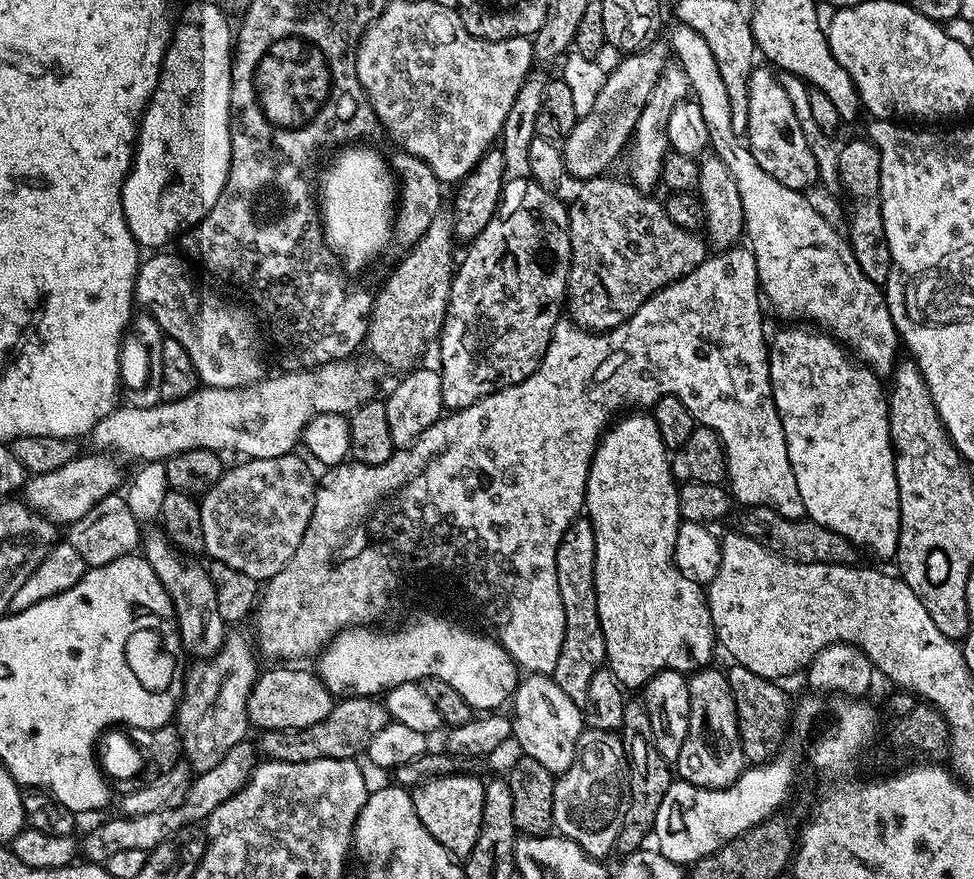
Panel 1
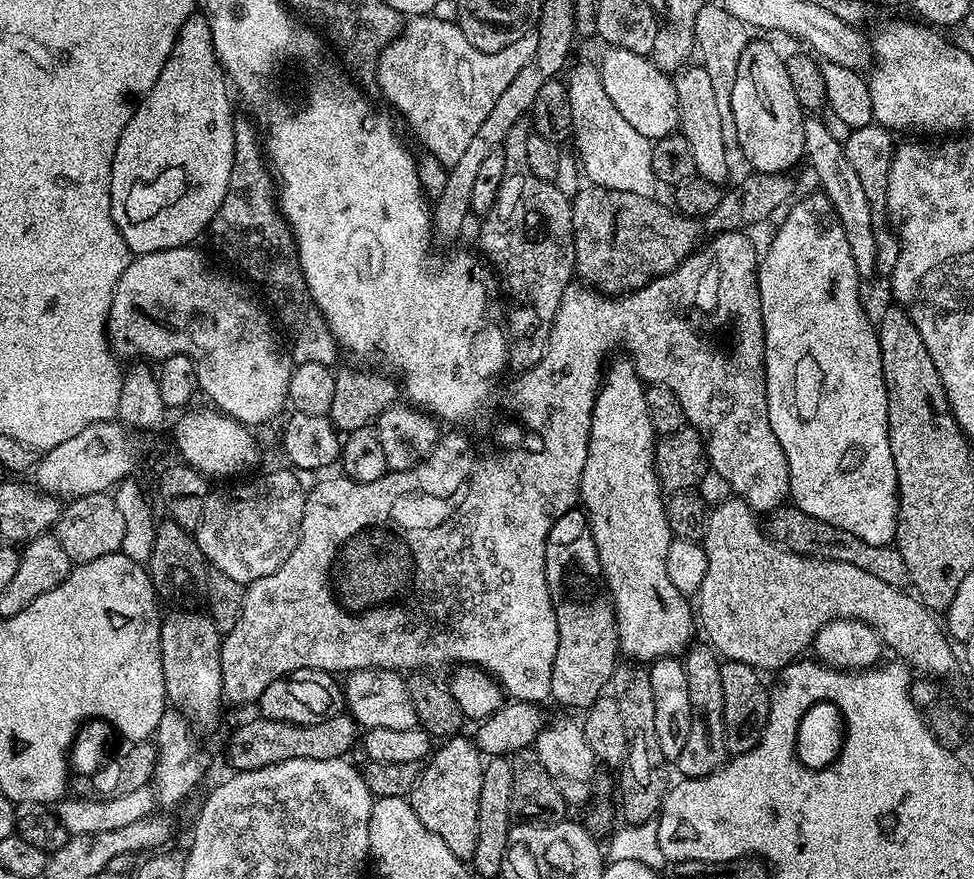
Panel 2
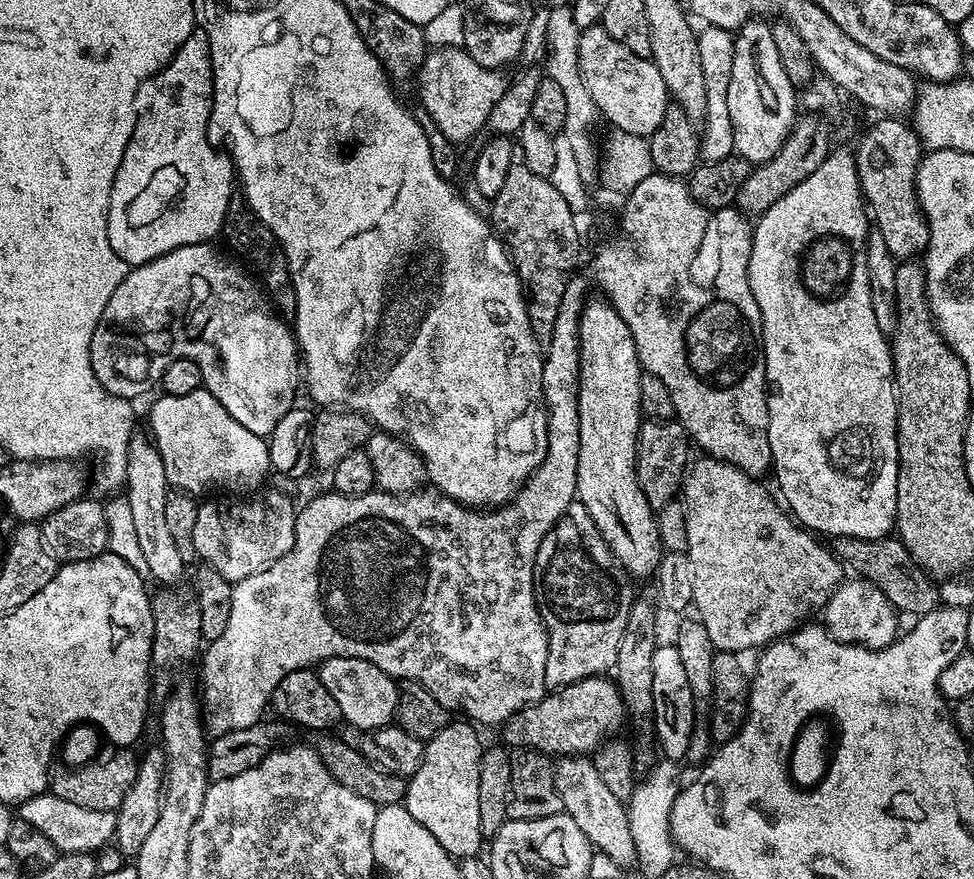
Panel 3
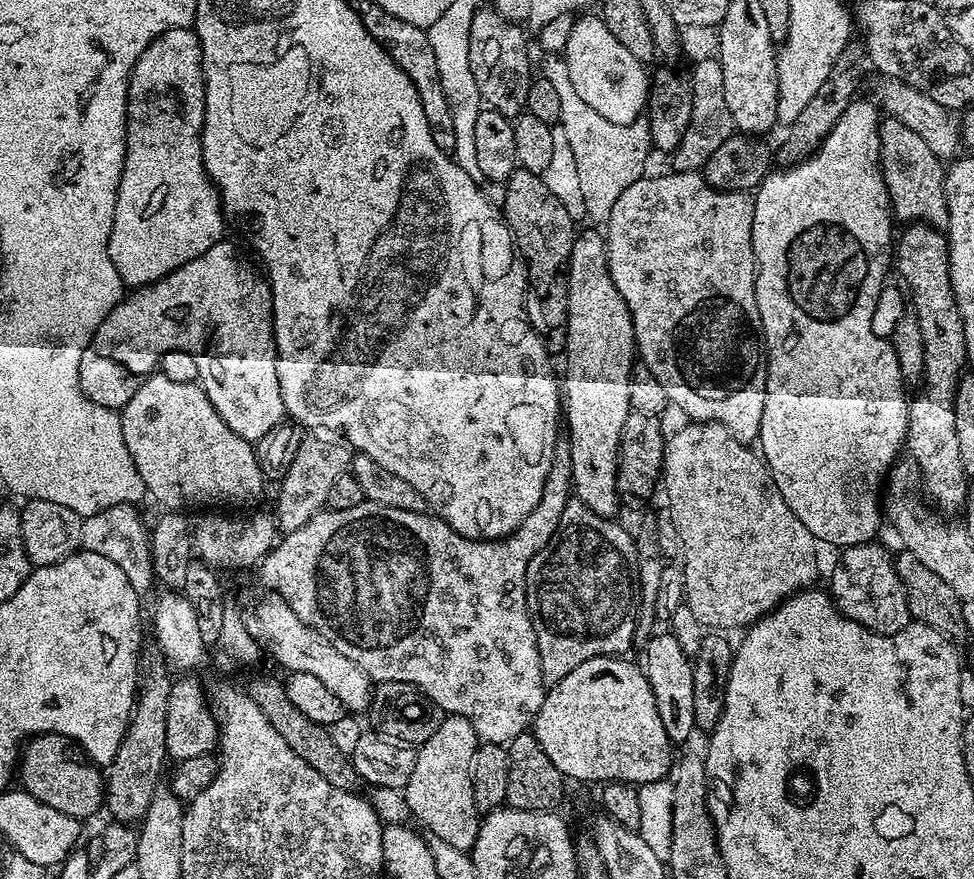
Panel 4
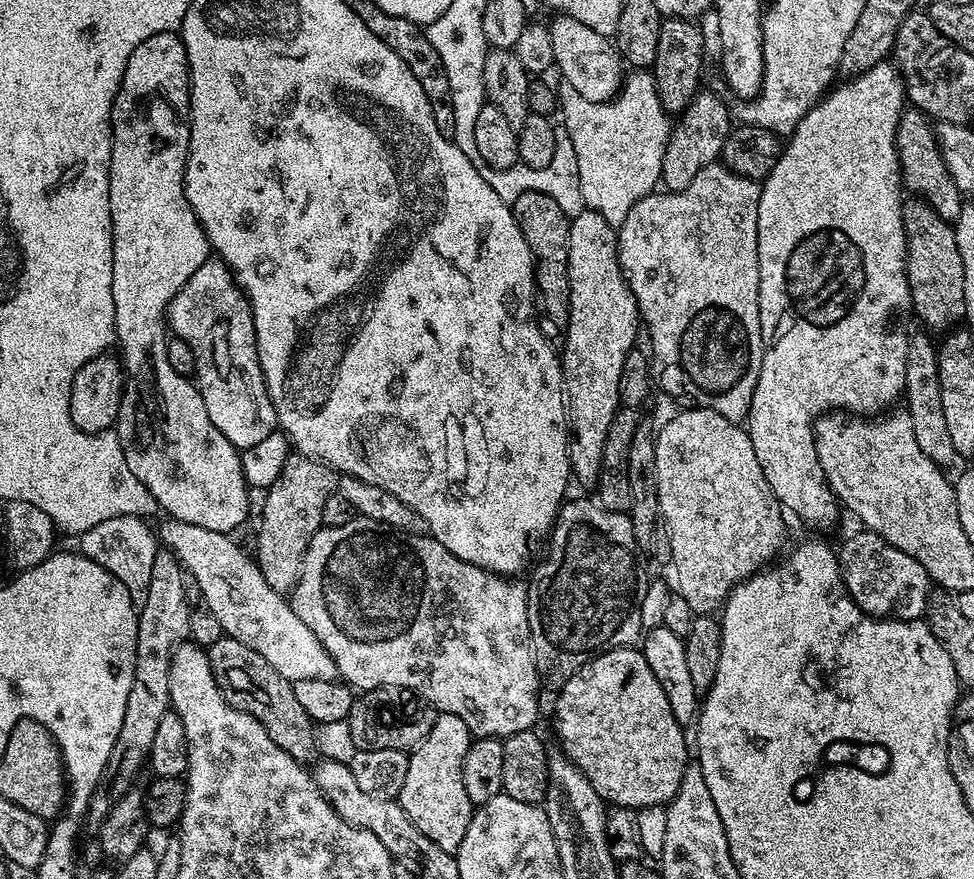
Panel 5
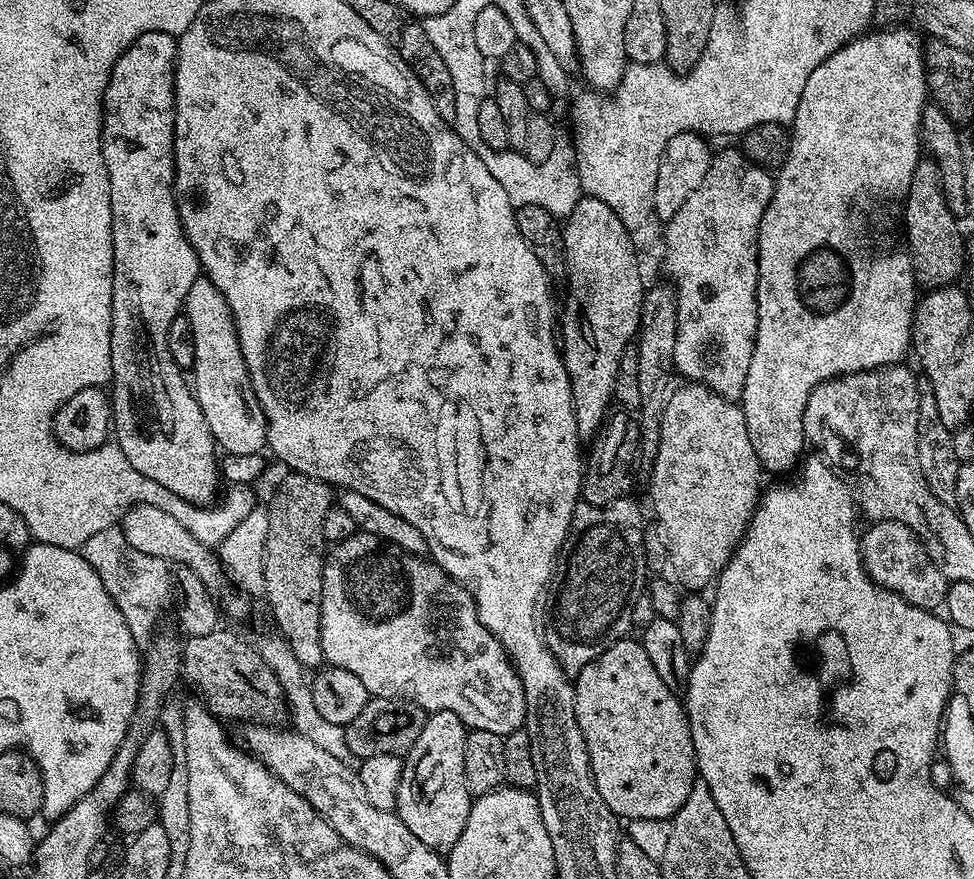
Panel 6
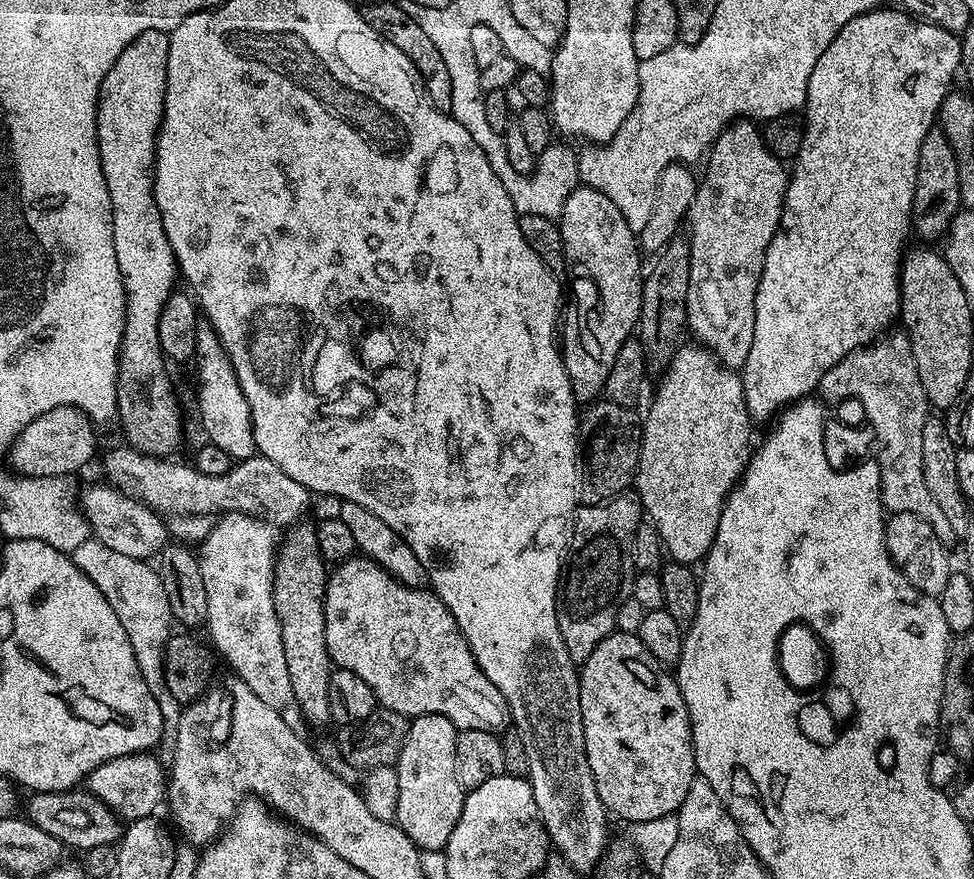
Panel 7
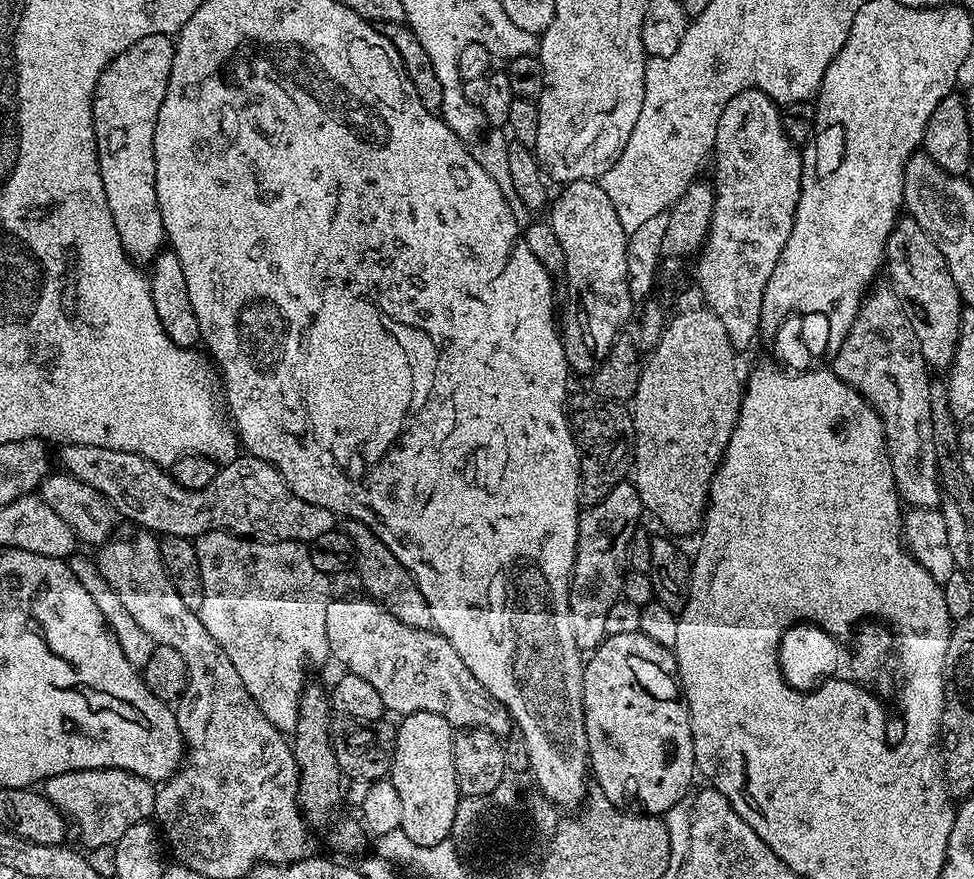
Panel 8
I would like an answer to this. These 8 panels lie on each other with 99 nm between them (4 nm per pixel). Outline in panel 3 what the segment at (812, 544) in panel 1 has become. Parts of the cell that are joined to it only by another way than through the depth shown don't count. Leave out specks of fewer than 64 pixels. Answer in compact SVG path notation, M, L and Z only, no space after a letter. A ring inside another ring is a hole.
M837 536L831 541L831 551L837 560L853 568L857 577L877 584L886 594L888 601L896 607L897 613L909 612L912 618L925 616L930 610L941 607L940 592L936 589L937 581L929 576L927 570L906 550L899 538L882 540L863 540ZM848 563L848 564L847 564Z

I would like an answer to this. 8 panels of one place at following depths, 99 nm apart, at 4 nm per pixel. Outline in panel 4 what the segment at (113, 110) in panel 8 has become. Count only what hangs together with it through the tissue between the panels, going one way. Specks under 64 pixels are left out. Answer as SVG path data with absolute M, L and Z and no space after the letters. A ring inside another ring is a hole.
M195 27L171 28L161 32L154 42L150 42L150 46L146 46L128 75L126 158L120 175L108 249L110 262L114 262L114 270L118 270L121 285L129 289L143 288L145 284L160 280L178 270L178 266L198 258L198 254L206 254L210 246L225 239L226 217L220 194L204 169L202 158L200 135L204 129L205 106L202 42ZM153 374L140 383L134 398L130 398L130 402L126 402L126 406L120 412L120 421L122 422L122 436L126 442L126 450L130 450L130 458L134 458L136 473L142 478L147 495L149 497L153 496L158 503L164 504L160 506L165 509L189 510L188 508L204 508L207 504L244 504L247 500L252 500L255 496L263 494L266 478L262 474L260 464L256 461L256 449L253 441L234 434L234 430L230 430L230 426L226 426L226 422L222 422L222 414L218 414L218 410L214 410L210 398L199 383L170 382L170 378Z

